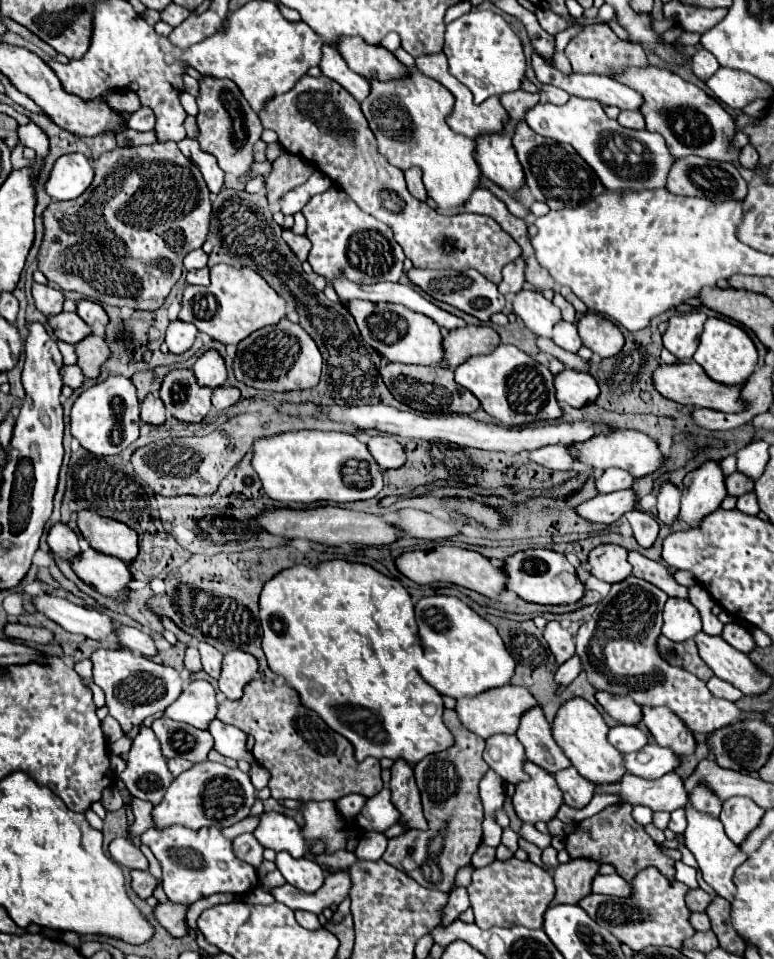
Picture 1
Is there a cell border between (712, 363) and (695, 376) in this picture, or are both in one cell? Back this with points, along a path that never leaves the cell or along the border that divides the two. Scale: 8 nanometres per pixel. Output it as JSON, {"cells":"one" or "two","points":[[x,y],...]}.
{"cells":"two","points":[[693,358],[705,370],[705,373],[707,373],[707,375],[711,379],[713,379],[713,381],[716,381],[717,383],[726,386],[742,386]]}

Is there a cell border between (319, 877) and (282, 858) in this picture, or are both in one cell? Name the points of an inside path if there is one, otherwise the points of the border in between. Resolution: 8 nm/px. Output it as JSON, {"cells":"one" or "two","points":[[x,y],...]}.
{"cells":"one","points":[[309,867],[298,864]]}

